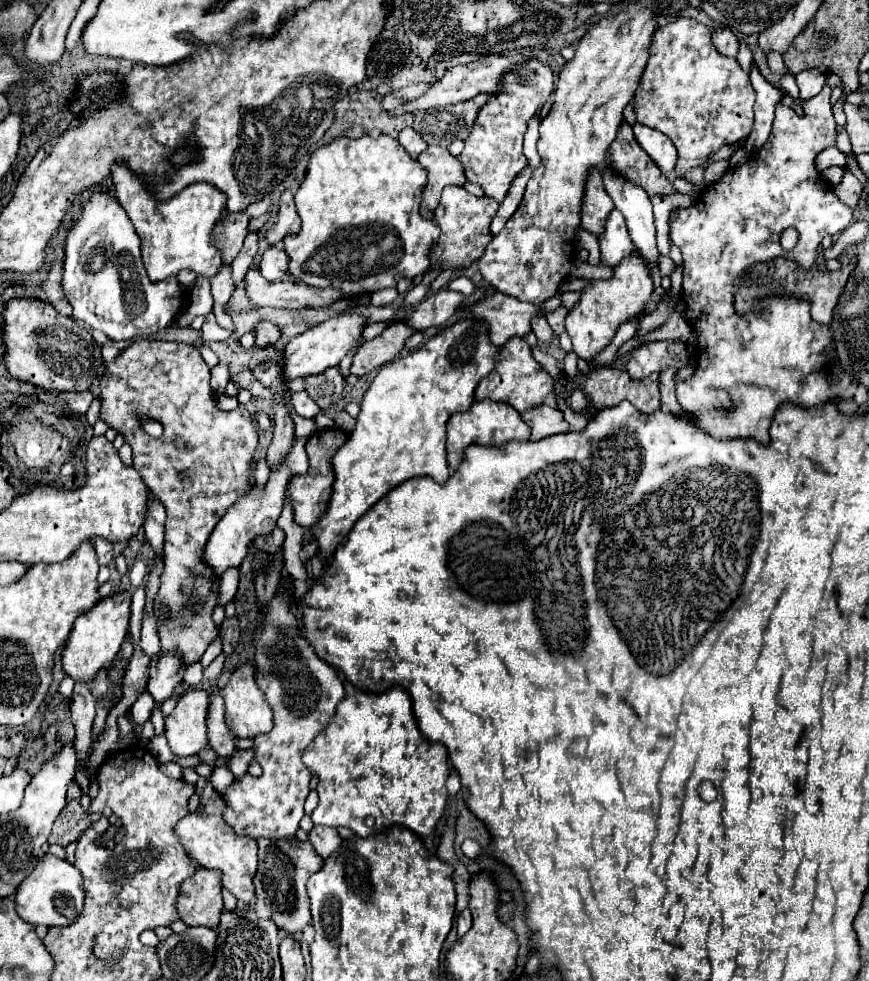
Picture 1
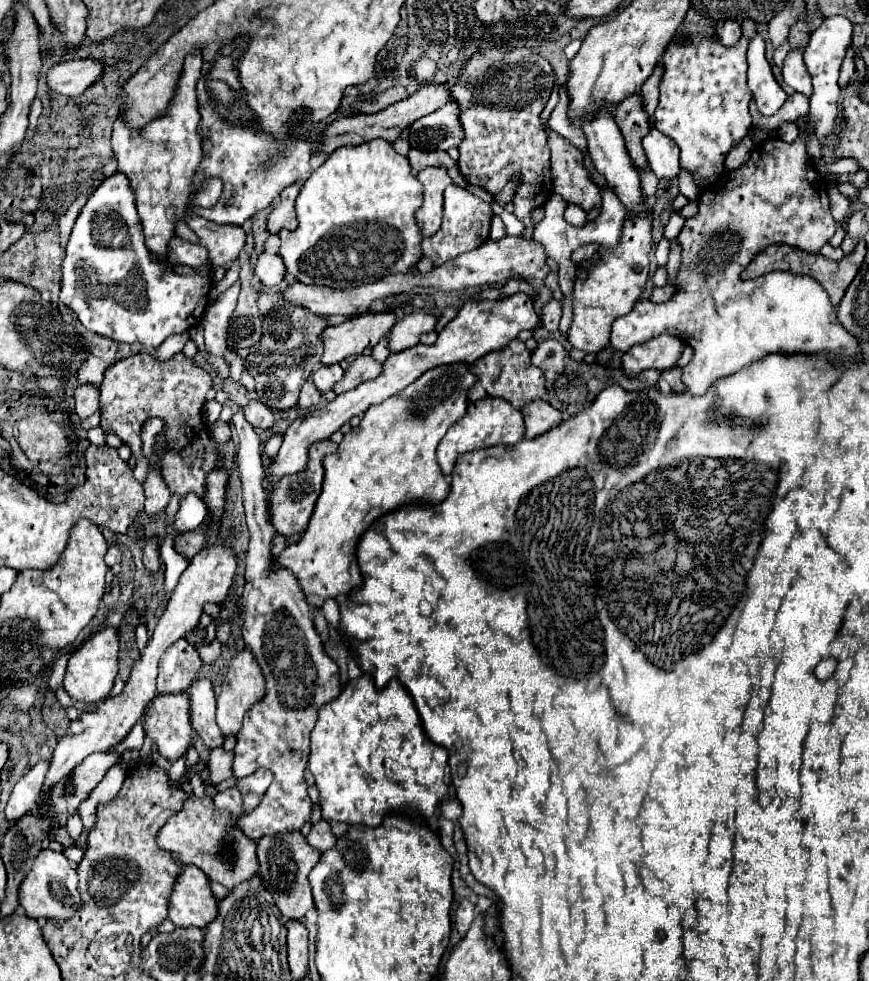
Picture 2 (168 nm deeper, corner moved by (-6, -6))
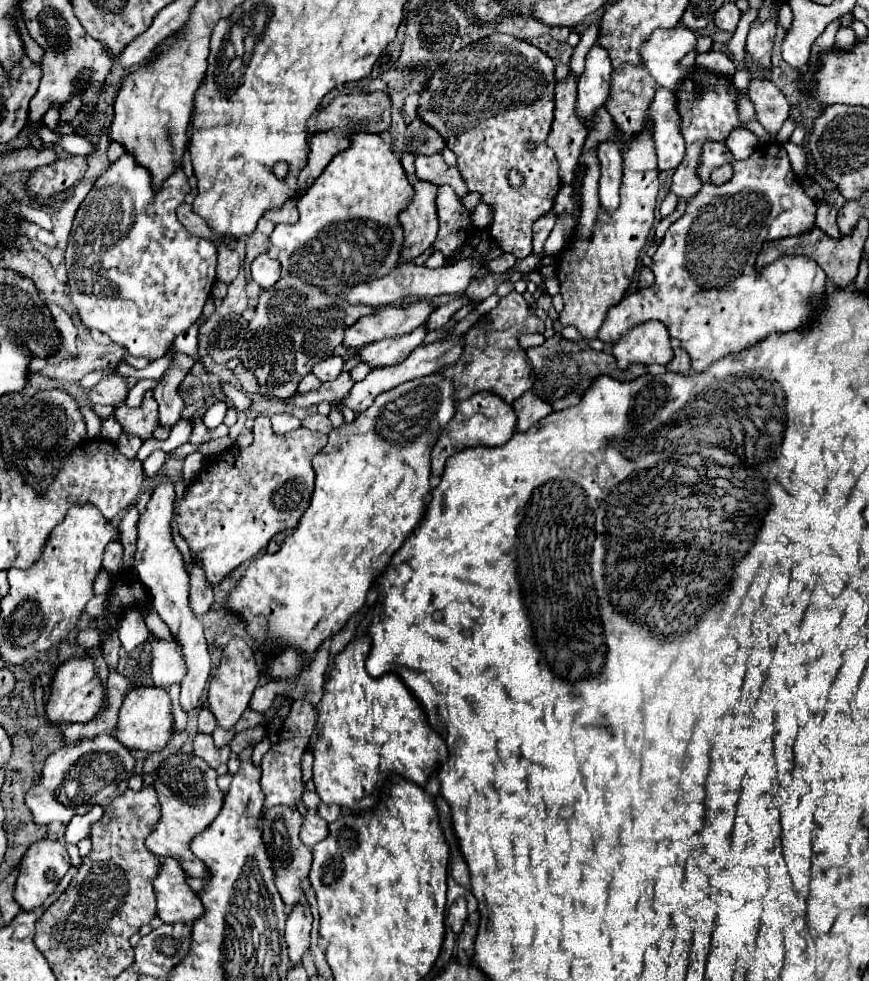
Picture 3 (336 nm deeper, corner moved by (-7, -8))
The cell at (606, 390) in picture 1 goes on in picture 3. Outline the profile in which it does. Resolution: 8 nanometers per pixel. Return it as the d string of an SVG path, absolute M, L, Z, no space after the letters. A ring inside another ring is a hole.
M559 333L545 339L545 343L539 347L529 347L527 355L529 355L529 361L533 365L533 391L543 401L547 401L555 411L577 405L581 395L585 393L585 389L599 375L611 375L619 381L627 381L627 379L635 379L647 371L645 365L631 365L631 367L627 367L627 371L621 371L621 369L617 369L611 353L581 349L579 343L567 341Z

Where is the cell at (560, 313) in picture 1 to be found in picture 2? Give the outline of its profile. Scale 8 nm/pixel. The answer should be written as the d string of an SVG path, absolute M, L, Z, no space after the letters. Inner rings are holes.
M552 299L552 301L544 307L542 323L544 323L544 327L546 327L550 333L554 333L554 331L558 331L558 321L560 321L560 317L562 317L562 307L560 307L558 301Z

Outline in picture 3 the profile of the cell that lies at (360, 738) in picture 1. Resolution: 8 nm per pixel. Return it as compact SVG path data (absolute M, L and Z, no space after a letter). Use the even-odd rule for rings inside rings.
M363 635L335 657L319 701L319 739L313 751L313 781L321 801L353 811L373 809L391 775L401 775L425 787L427 777L449 755L443 737L431 729L423 707L399 675L387 673L375 679L365 671L369 647L371 639Z

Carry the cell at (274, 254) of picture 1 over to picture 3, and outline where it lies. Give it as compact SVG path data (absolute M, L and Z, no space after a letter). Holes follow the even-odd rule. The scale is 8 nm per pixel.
M267 253L255 257L255 261L251 263L251 277L255 283L259 283L261 289L269 289L271 285L275 285L279 275L281 275L279 261Z

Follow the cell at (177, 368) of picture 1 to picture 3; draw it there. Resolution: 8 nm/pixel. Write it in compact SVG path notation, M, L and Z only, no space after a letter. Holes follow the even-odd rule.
M147 391L143 397L141 407L129 409L123 401L115 409L115 417L123 427L123 433L137 435L141 439L149 439L155 425L157 425L157 401L153 399L153 393Z

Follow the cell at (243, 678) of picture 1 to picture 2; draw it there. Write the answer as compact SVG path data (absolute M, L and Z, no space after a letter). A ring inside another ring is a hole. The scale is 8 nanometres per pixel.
M250 649L240 651L230 663L228 675L222 683L222 693L218 697L216 721L226 737L240 733L244 715L256 701L264 697L264 693L260 665L256 663Z

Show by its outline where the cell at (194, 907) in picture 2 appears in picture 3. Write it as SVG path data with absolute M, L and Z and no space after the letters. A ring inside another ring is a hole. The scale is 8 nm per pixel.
M163 859L159 875L153 881L157 897L157 915L163 923L191 925L203 915L203 905L195 891L185 883L185 873L175 859Z

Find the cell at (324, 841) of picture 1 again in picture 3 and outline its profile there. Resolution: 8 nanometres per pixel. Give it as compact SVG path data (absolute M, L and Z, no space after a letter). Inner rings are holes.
M309 809L307 815L303 817L303 827L301 827L301 841L307 845L307 847L313 847L315 843L319 843L321 839L327 837L327 821L323 817L319 817L317 811Z

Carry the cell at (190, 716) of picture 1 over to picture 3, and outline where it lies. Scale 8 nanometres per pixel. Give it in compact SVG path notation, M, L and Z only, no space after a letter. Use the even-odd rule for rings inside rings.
M139 685L139 687L133 687L123 699L123 705L119 709L115 739L129 749L141 749L141 751L153 753L167 745L171 737L171 727L173 727L173 715L171 715L171 699L167 689Z

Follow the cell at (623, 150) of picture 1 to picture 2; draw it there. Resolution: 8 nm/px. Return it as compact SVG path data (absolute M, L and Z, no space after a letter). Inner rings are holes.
M636 93L634 97L624 99L616 107L614 119L622 131L622 137L624 137L624 143L626 143L626 149L628 149L628 155L630 155L634 167L648 169L648 161L646 161L644 149L640 143L642 143L642 137L650 131L650 123L648 123L648 113L644 113L644 109L642 109L640 95Z

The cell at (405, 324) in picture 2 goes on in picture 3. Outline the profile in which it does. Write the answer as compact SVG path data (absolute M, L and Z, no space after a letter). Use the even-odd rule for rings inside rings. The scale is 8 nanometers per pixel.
M417 327L409 335L399 335L391 339L383 339L379 343L371 343L371 347L361 347L355 351L359 361L367 363L371 369L399 365L403 359L409 357L409 353L421 345L423 337L427 335L425 327Z

